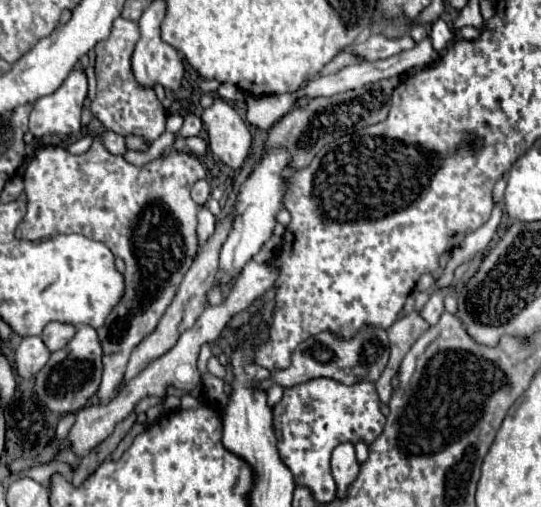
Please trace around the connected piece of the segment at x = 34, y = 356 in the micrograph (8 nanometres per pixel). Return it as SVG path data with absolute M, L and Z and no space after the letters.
M24 337L16 349L16 371L22 379L34 377L48 361L50 351L40 337Z

